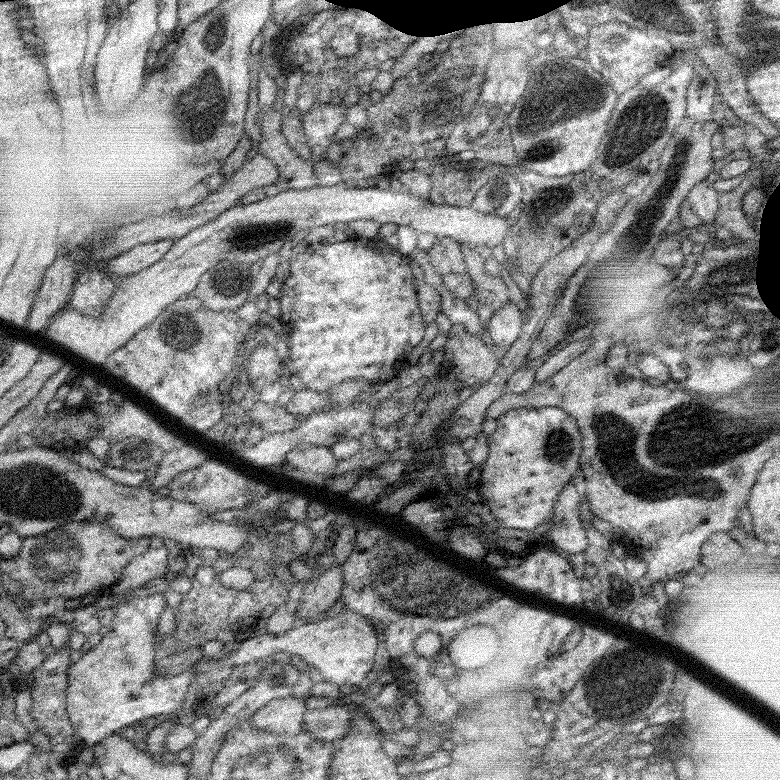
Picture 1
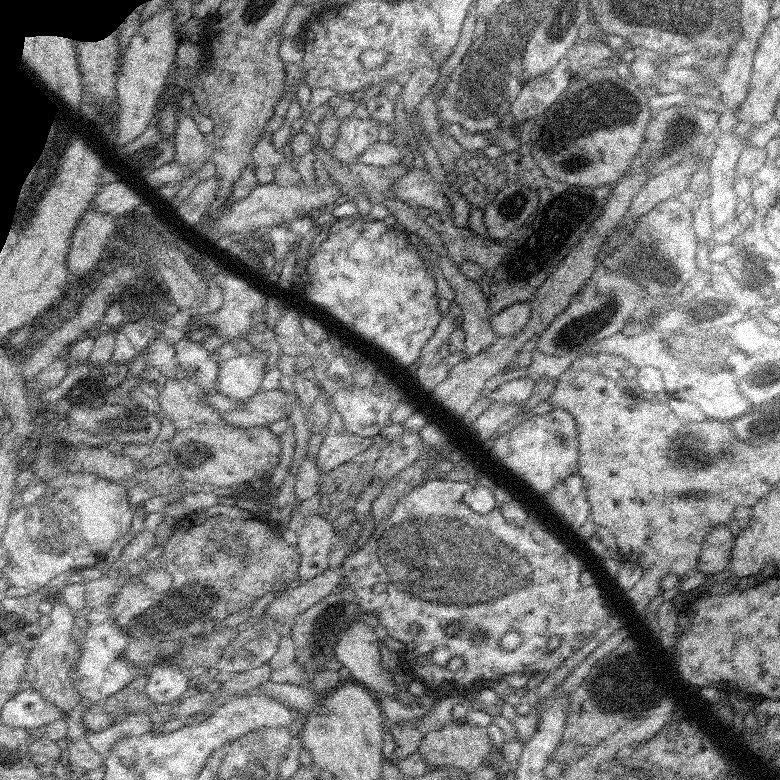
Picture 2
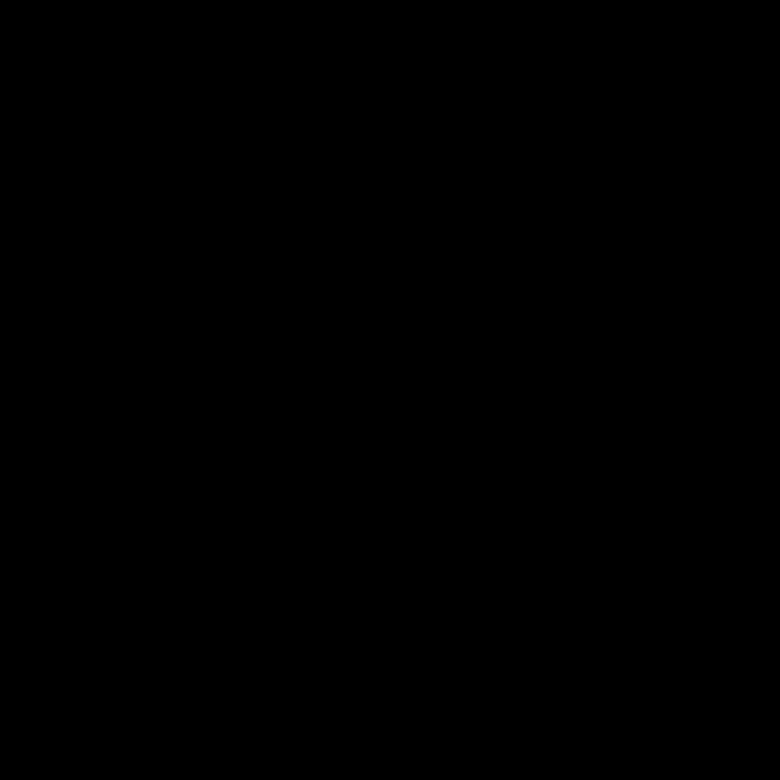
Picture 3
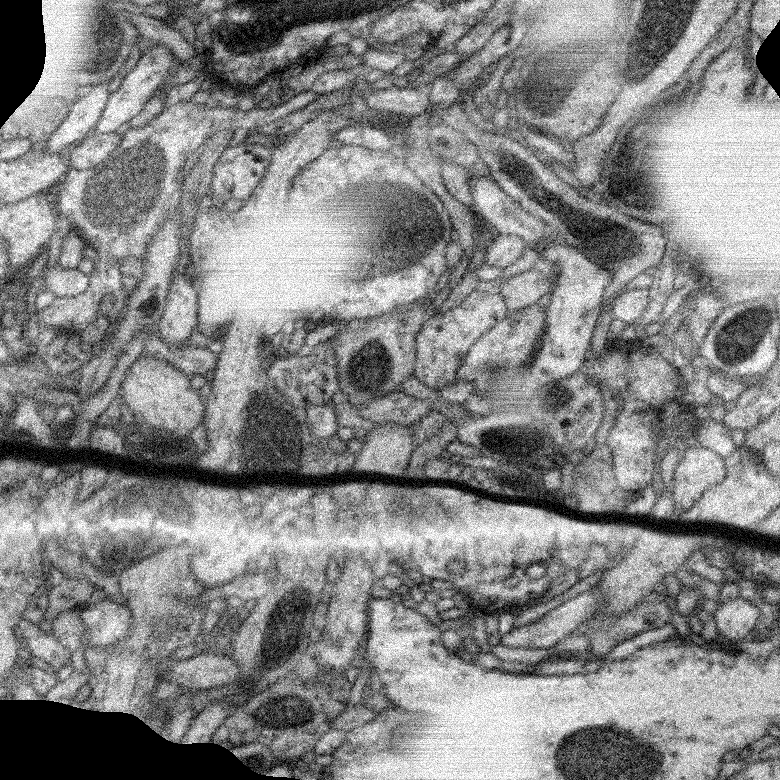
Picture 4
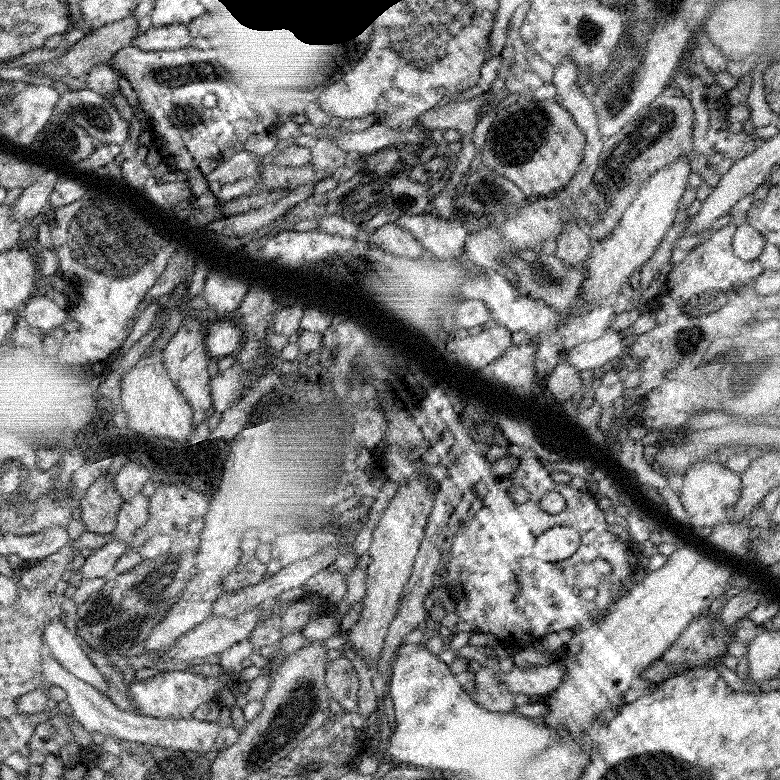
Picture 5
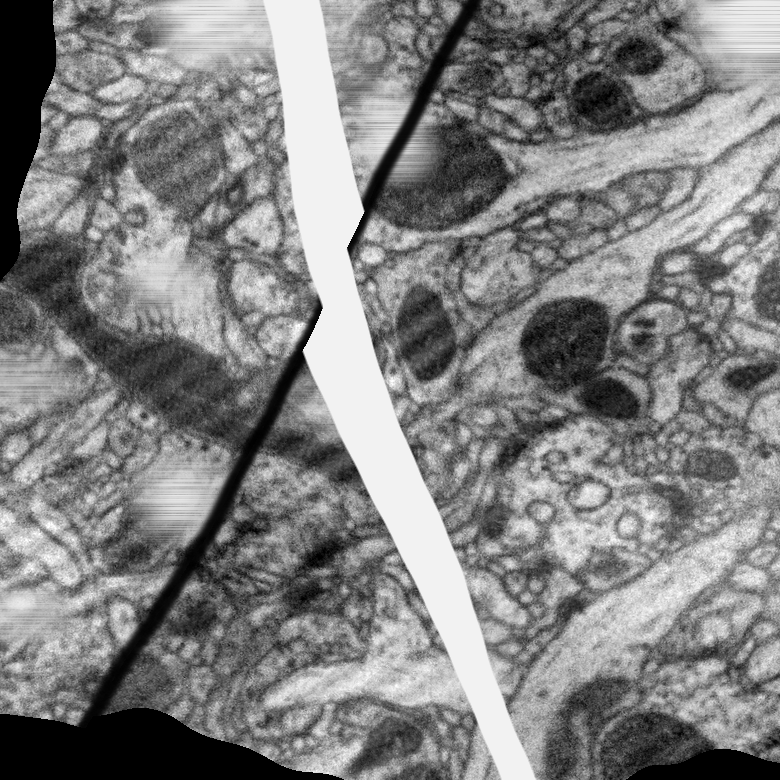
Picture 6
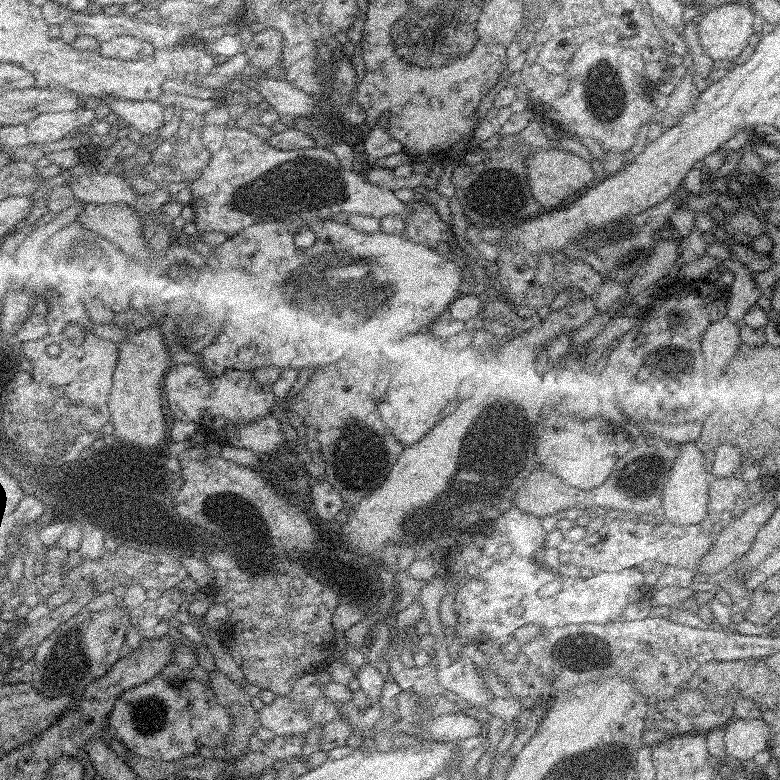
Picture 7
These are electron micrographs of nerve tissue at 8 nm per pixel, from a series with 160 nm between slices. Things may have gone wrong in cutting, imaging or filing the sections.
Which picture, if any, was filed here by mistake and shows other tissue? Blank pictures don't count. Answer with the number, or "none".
none

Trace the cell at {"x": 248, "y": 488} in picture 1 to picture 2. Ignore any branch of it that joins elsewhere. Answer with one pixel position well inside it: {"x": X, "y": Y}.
{"x": 212, "y": 453}

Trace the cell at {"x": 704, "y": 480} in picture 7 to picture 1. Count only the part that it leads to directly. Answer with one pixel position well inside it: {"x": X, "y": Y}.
{"x": 720, "y": 550}

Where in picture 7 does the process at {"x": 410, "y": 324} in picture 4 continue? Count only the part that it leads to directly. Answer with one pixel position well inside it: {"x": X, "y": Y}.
{"x": 337, "y": 406}

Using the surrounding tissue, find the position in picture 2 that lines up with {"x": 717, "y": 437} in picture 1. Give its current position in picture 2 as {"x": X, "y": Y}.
{"x": 723, "y": 452}

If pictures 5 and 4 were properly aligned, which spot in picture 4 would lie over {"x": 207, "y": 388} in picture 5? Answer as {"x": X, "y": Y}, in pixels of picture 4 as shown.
{"x": 202, "y": 369}

